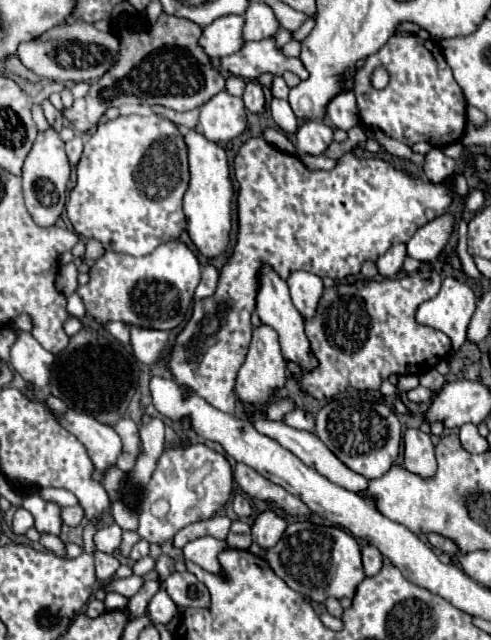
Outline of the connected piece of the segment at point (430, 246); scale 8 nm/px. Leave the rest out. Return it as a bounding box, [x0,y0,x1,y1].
[406,212,454,262]

